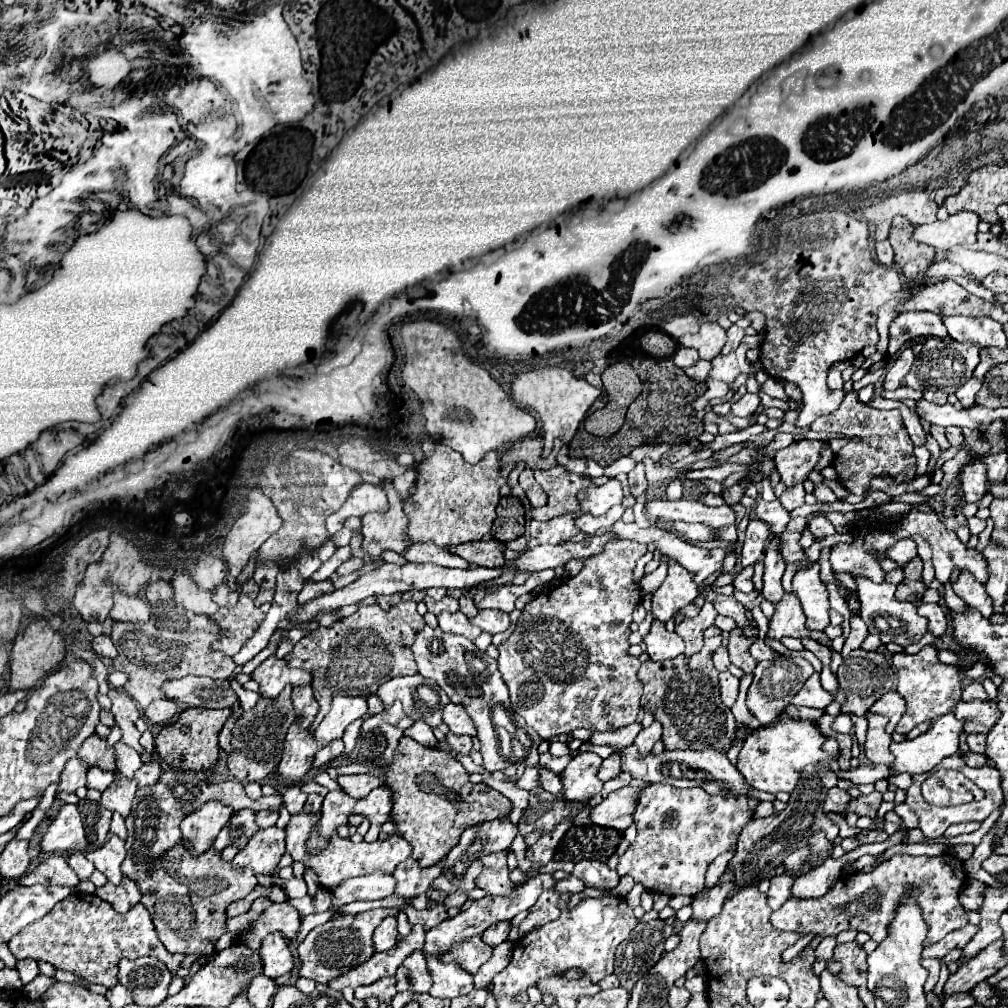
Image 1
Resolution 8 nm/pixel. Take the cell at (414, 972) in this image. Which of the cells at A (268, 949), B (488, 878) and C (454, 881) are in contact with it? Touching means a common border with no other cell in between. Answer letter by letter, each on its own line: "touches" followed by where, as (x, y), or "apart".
A: apart
B: apart
C: apart

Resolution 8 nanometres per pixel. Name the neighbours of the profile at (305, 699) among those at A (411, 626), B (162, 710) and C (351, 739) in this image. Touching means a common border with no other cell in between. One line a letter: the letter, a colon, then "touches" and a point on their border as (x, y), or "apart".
A: touches (317, 704)
B: apart
C: apart

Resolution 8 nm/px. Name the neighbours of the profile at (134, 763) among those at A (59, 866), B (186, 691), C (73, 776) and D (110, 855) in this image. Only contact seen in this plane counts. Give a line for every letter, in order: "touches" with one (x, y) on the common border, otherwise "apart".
A: apart
B: apart
C: apart
D: apart

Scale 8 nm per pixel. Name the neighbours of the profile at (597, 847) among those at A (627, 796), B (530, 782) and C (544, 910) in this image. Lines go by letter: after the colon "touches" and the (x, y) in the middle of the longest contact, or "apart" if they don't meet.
A: touches (608, 826)
B: apart
C: apart

